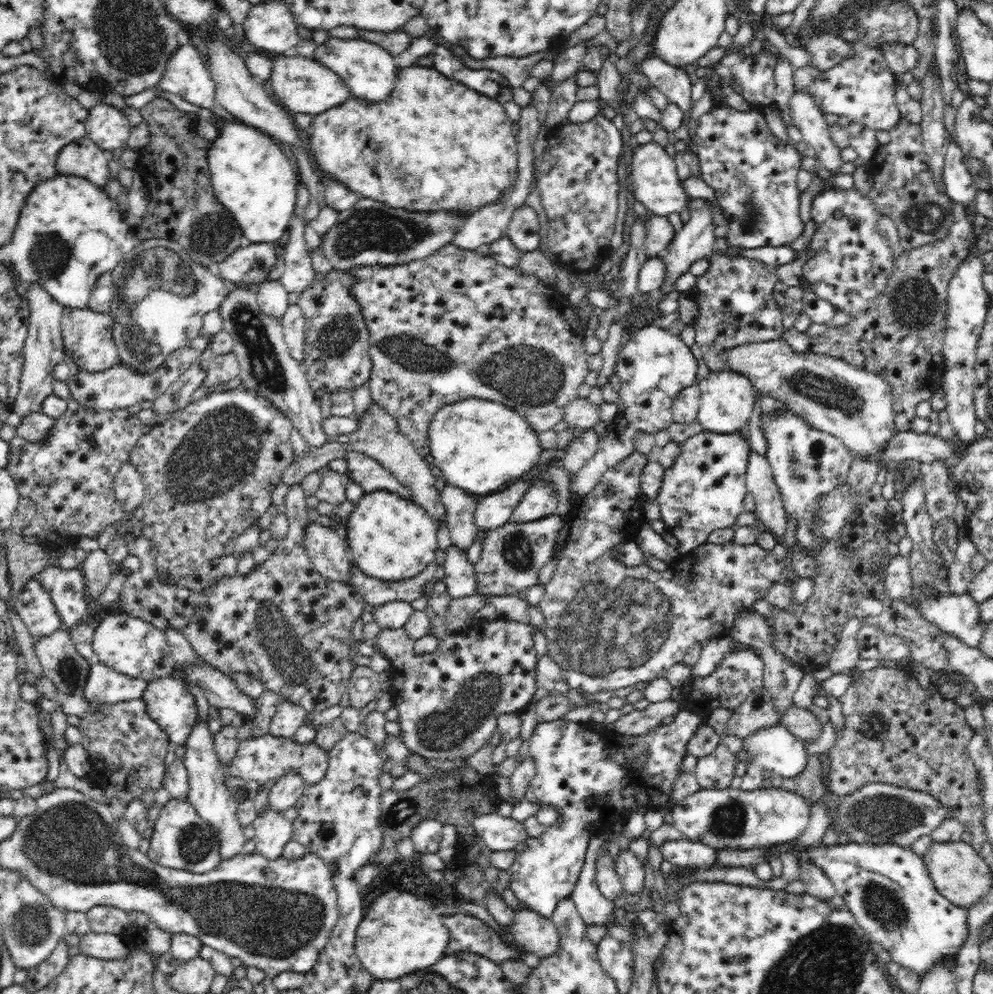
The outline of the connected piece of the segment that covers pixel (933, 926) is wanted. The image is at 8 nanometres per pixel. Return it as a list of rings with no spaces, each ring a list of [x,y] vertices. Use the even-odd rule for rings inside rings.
[[[850,841],[846,844],[834,844],[827,846],[823,842],[812,844],[812,846],[795,846],[797,842],[774,844],[774,846],[762,846],[762,848],[720,848],[716,849],[716,860],[706,868],[691,868],[691,866],[677,866],[677,870],[664,877],[666,883],[679,881],[690,884],[693,876],[700,869],[731,869],[748,868],[752,870],[762,862],[769,863],[771,858],[780,858],[783,854],[794,853],[800,863],[814,863],[824,871],[824,874],[832,881],[836,893],[846,902],[846,908],[854,915],[860,928],[868,934],[870,942],[878,942],[882,948],[891,955],[891,960],[909,968],[918,977],[926,974],[928,968],[932,968],[938,960],[948,960],[956,956],[960,946],[964,944],[968,936],[966,927],[966,914],[968,909],[952,904],[952,901],[941,896],[935,888],[934,881],[930,878],[927,866],[920,856],[912,849],[902,848],[894,844],[870,844],[856,843]]]

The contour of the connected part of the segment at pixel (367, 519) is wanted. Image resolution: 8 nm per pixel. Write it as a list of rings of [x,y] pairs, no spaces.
[[[374,491],[364,494],[347,517],[345,542],[353,554],[353,563],[365,575],[383,581],[408,580],[418,576],[428,564],[434,562],[439,549],[436,528],[436,521],[415,502],[406,500],[395,492]]]

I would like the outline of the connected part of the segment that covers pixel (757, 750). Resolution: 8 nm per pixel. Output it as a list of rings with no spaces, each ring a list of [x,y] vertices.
[[[784,725],[758,729],[744,740],[750,755],[747,768],[772,770],[785,778],[800,774],[808,761],[805,744],[788,732]]]

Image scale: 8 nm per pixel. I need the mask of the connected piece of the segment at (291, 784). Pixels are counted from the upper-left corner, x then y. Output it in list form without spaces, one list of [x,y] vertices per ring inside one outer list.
[[[295,770],[286,772],[284,776],[275,780],[275,784],[270,787],[269,806],[280,812],[292,808],[305,786],[304,779]]]

